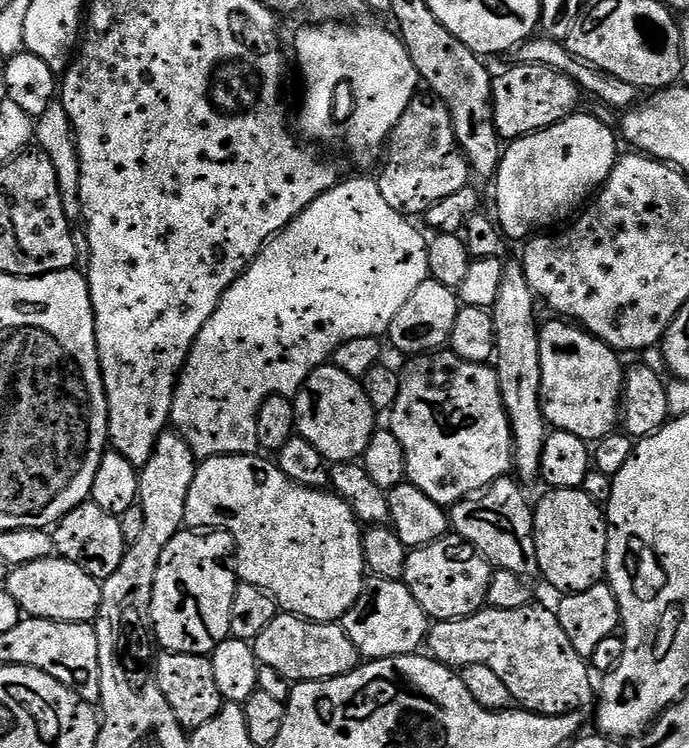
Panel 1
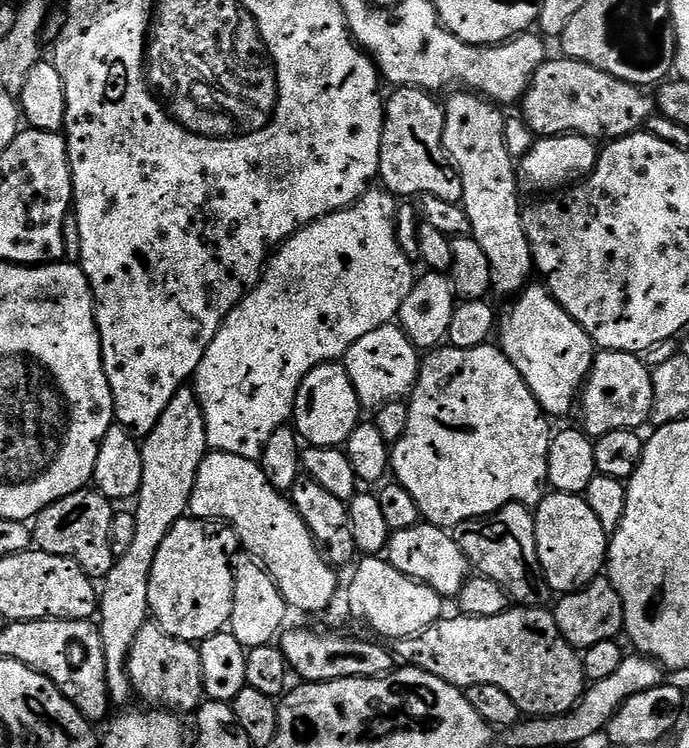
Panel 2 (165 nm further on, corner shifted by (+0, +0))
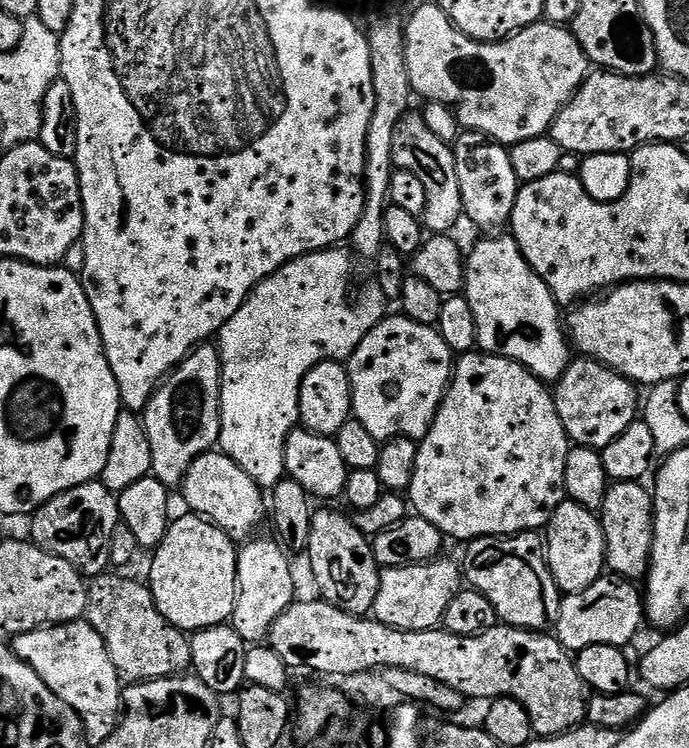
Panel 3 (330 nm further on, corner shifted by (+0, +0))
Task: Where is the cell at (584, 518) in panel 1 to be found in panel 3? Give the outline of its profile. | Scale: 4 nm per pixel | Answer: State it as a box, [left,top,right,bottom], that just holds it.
[546,499,606,593]

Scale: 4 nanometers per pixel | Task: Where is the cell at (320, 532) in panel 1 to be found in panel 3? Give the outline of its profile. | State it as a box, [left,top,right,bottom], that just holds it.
[182,450,265,542]

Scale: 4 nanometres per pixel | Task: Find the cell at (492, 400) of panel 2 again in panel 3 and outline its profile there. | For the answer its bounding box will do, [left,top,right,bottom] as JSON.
[406,350,570,542]

